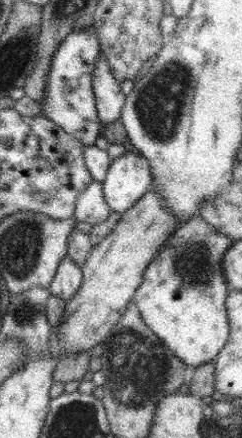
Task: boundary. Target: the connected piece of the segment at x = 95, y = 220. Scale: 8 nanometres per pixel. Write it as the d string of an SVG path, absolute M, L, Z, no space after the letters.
M93 180L75 201L74 219L77 223L100 225L109 218L110 211L103 196L102 183Z

